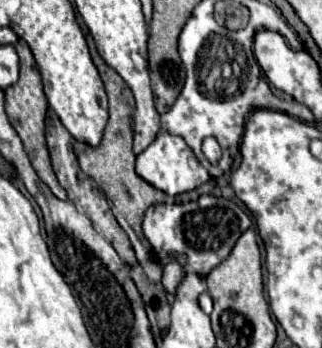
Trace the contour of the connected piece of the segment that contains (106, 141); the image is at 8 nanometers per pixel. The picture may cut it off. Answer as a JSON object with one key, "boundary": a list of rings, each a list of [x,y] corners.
{"boundary":[[[93,43],[89,45],[89,49],[91,49],[93,63],[95,63],[95,67],[99,69],[101,79],[103,79],[105,89],[107,89],[107,97],[109,97],[109,121],[107,121],[107,127],[105,127],[105,135],[103,135],[101,145],[99,145],[99,147],[91,147],[91,145],[75,143],[75,155],[77,155],[77,159],[79,159],[79,165],[81,165],[81,169],[83,169],[83,173],[95,179],[95,183],[99,185],[99,189],[111,199],[113,207],[115,207],[119,213],[123,213],[123,217],[127,219],[129,227],[133,227],[133,231],[137,233],[137,237],[131,235],[131,245],[133,245],[135,255],[137,255],[137,261],[139,261],[139,265],[143,267],[143,271],[145,271],[145,275],[149,277],[149,281],[161,283],[163,265],[161,265],[159,257],[157,257],[153,251],[149,251],[149,241],[147,241],[145,235],[143,235],[141,223],[143,223],[143,217],[145,217],[147,207],[167,201],[167,195],[165,195],[163,191],[157,191],[157,189],[151,187],[149,183],[145,183],[145,181],[135,173],[133,129],[131,129],[133,101],[131,101],[131,95],[129,95],[131,91],[129,91],[127,83],[119,77],[119,73],[105,65],[105,61],[99,57],[99,53],[97,53],[97,49],[95,49]]]}

